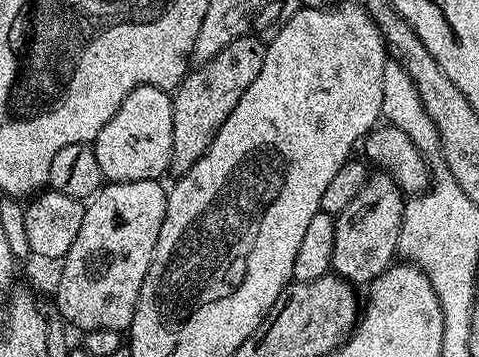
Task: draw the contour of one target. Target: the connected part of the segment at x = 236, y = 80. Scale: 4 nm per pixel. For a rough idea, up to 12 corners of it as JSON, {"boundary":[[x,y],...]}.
{"boundary":[[235,39],[172,94],[170,174],[211,147],[263,67],[266,42]]}

